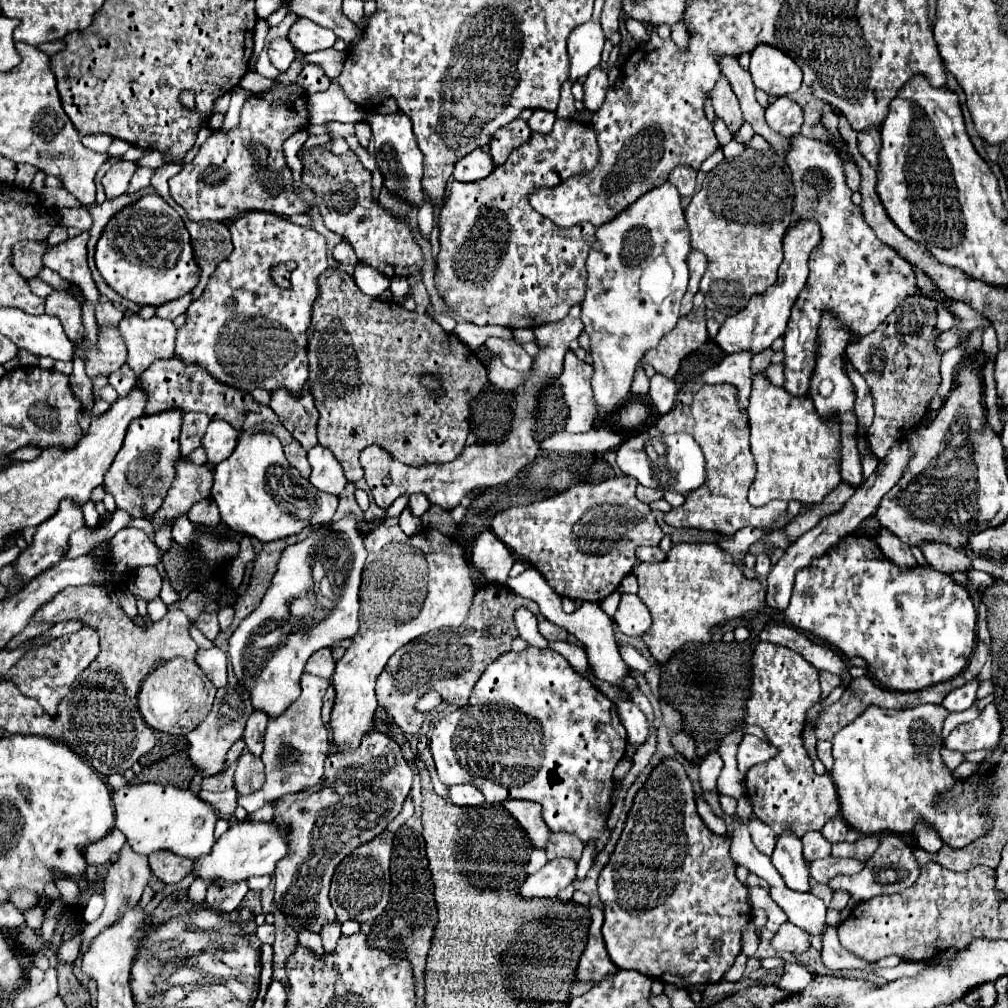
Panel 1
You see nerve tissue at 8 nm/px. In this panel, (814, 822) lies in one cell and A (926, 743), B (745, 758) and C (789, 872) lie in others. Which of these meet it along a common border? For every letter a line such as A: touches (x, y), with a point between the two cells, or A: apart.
A: touches (835, 791)
B: touches (767, 760)
C: touches (791, 831)

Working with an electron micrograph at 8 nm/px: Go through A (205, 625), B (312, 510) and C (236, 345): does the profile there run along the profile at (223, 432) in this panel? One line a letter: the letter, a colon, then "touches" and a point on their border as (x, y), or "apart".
A: apart
B: touches (231, 452)
C: apart

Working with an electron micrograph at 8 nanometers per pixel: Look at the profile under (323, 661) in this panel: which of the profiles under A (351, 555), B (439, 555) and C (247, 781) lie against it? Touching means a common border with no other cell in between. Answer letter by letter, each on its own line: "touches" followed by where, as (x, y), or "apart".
A: touches (313, 653)
B: touches (334, 670)
C: apart

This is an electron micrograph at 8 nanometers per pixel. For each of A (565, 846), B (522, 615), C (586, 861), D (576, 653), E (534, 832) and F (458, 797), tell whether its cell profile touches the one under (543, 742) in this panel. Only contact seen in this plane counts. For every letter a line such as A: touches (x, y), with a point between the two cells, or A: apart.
A: touches (569, 832)
B: touches (537, 646)
C: touches (596, 843)
D: touches (567, 661)
E: touches (536, 802)
F: touches (473, 785)

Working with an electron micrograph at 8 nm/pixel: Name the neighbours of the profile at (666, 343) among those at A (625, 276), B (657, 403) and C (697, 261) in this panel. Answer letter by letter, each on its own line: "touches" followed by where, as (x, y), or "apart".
A: touches (660, 339)
B: touches (665, 376)
C: touches (692, 305)

